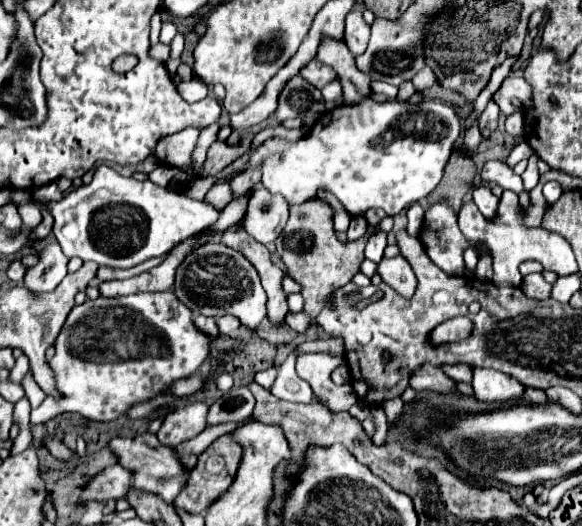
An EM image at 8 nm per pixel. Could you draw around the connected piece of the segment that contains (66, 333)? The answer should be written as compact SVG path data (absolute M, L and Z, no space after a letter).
M163 291L163 293L135 293L135 295L127 295L127 297L123 295L123 297L111 297L111 299L97 297L95 301L87 299L83 305L75 305L71 309L71 313L67 315L67 321L63 323L63 329L59 331L59 337L55 339L55 357L49 361L51 369L55 373L55 389L61 393L61 397L47 395L45 401L35 411L31 411L31 425L47 423L47 421L55 419L61 413L79 413L79 415L83 415L85 419L91 419L91 421L113 421L113 419L125 415L127 409L133 403L147 401L147 399L151 399L155 395L159 395L159 391L165 389L169 383L193 375L201 367L201 363L207 359L207 355L209 355L209 343L211 343L211 339L205 333L197 331L197 327L191 321L191 311L173 295L173 291Z

